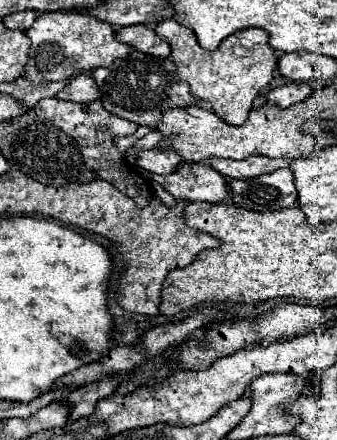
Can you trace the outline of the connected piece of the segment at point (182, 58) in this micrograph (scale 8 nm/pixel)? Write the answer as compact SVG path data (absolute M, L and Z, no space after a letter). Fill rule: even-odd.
M171 18L159 22L153 30L157 32L157 36L165 38L167 44L171 44L171 58L177 68L177 80L187 82L191 86L191 94L197 100L209 102L213 112L231 126L239 126L247 120L255 96L273 80L273 70L277 68L277 56L267 44L269 36L265 30L239 30L225 38L213 52L203 50L197 44L193 32Z

